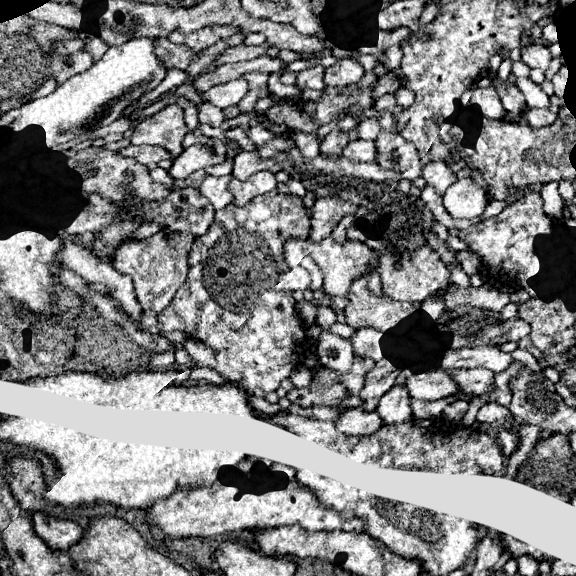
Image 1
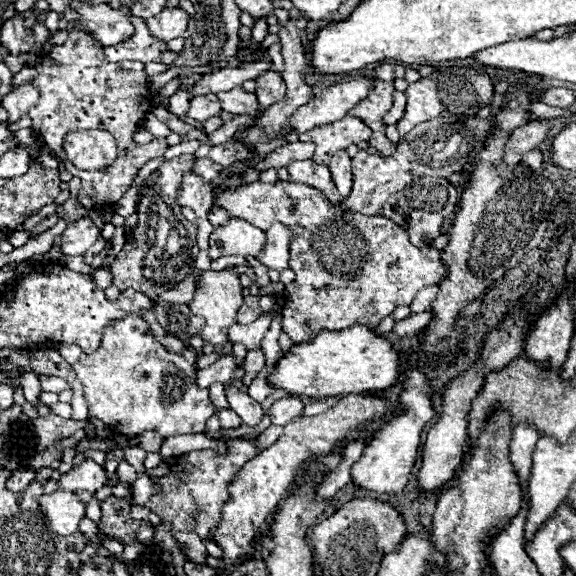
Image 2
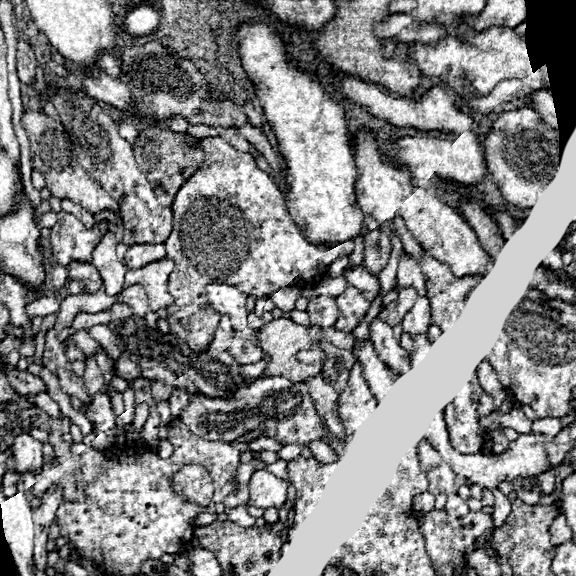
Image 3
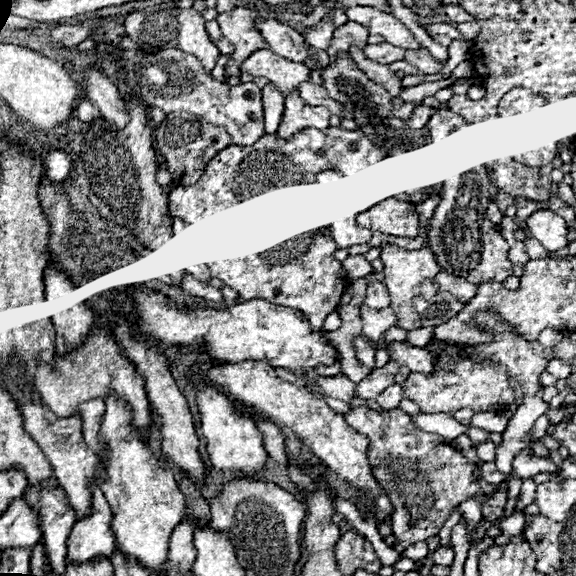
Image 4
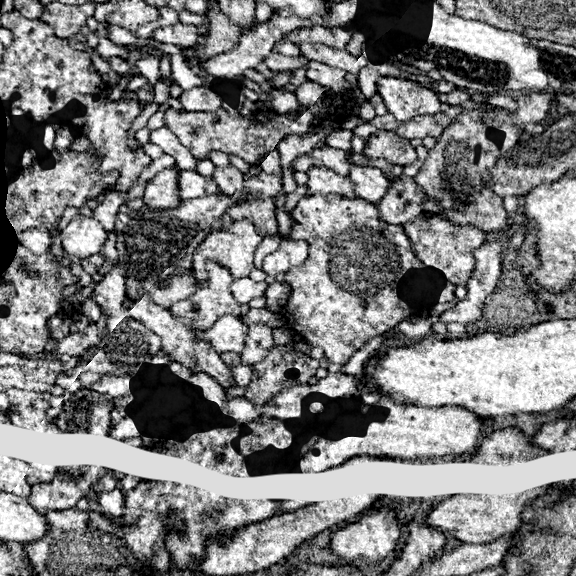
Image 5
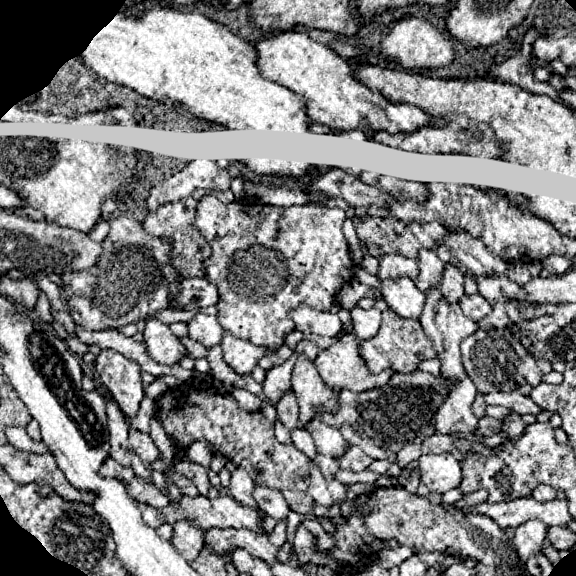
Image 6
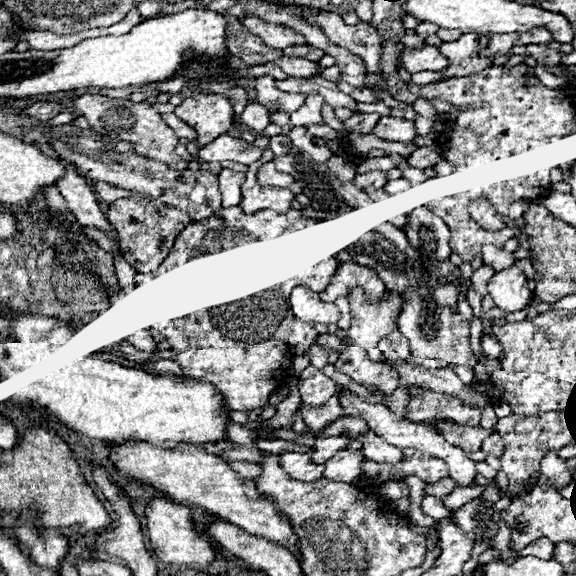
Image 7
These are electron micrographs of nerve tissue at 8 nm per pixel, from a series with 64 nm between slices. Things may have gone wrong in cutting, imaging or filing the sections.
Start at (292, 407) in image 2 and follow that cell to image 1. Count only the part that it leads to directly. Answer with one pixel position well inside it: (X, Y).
(355, 423)

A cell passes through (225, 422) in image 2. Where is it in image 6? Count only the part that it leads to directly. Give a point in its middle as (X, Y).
(453, 278)

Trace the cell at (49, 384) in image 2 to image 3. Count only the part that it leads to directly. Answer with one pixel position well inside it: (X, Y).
(456, 506)

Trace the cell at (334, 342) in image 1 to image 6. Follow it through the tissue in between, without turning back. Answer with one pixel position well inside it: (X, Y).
(392, 264)

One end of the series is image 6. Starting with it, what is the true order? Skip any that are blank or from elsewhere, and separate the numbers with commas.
6, 5, 1, 7, 3, 4, 2

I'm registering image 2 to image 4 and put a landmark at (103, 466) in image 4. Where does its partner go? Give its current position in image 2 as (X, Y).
(510, 501)

